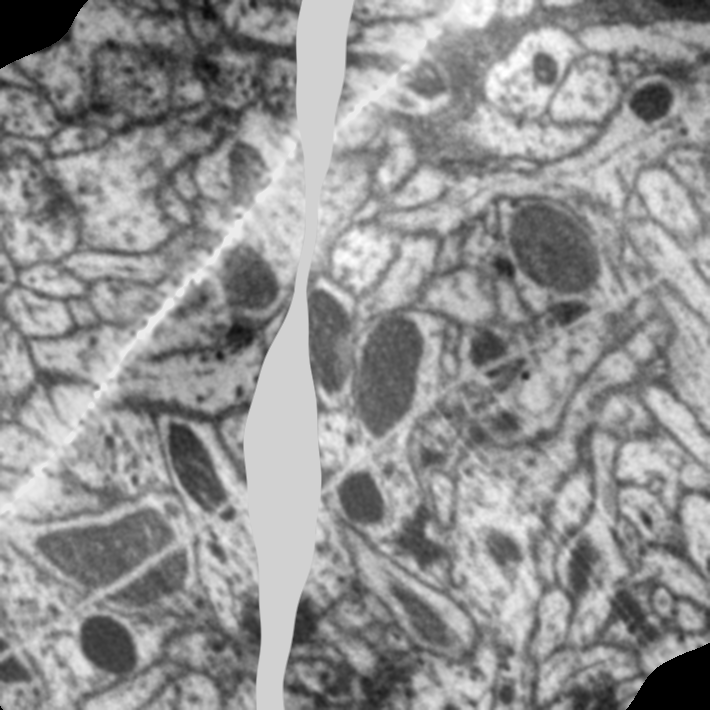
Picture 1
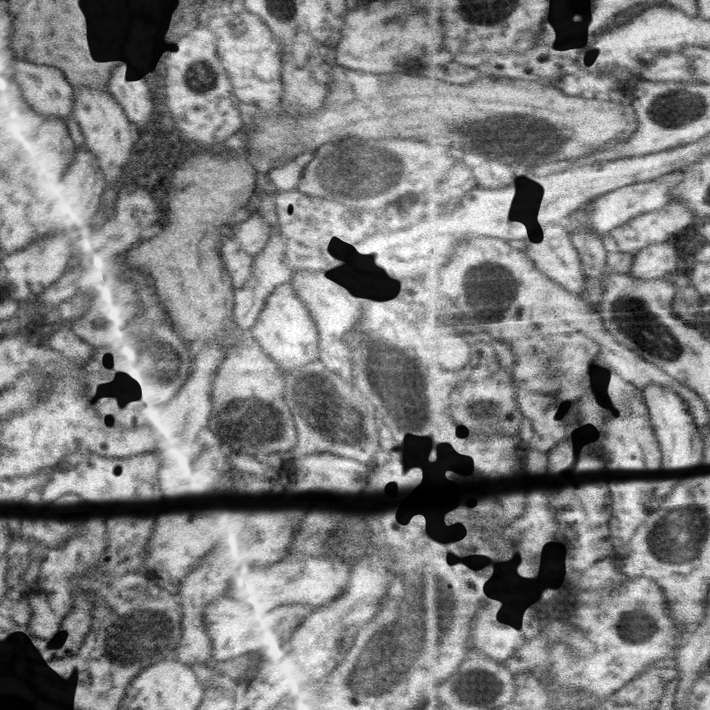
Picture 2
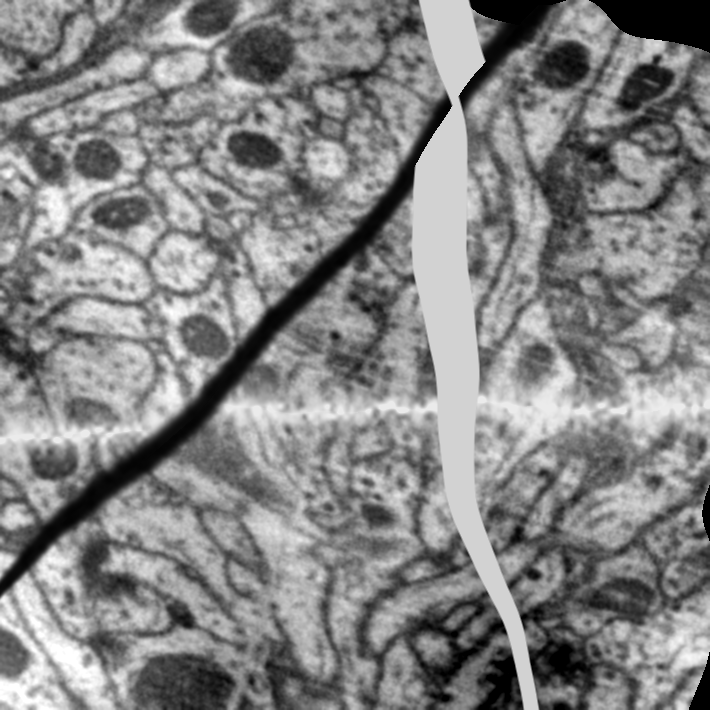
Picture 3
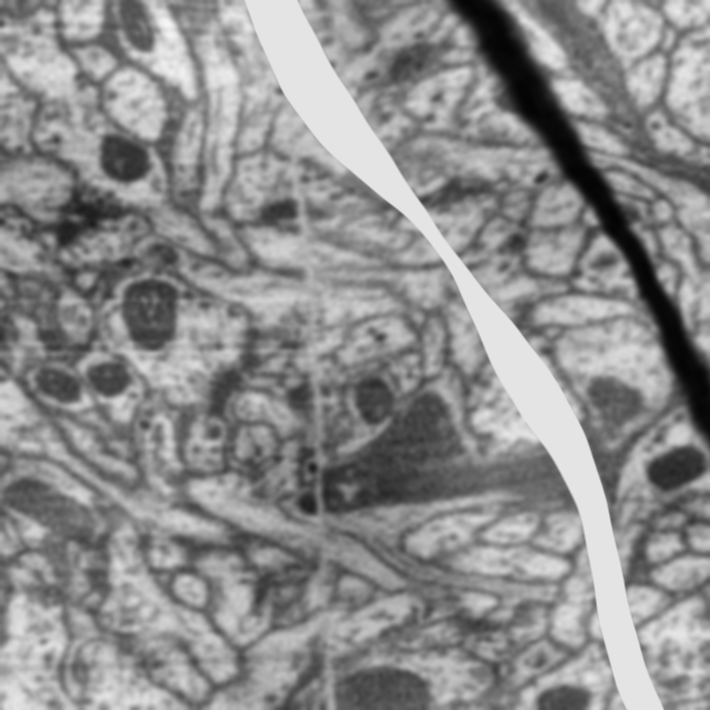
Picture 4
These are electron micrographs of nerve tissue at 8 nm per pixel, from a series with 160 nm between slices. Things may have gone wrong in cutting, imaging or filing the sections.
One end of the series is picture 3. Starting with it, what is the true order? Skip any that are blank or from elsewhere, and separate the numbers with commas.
3, 4, 1, 2

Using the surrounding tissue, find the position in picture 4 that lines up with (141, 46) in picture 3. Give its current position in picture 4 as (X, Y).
(593, 95)

